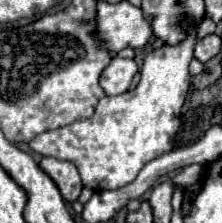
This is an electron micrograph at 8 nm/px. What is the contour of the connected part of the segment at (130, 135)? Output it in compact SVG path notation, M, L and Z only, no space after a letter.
M190 28L186 40L178 46L164 44L152 50L144 58L140 82L134 90L120 96L104 96L92 118L44 132L30 142L30 148L42 156L72 162L82 176L82 184L94 192L116 190L130 184L144 164L174 148L182 106L190 88L188 64L194 58L194 44L196 28Z

